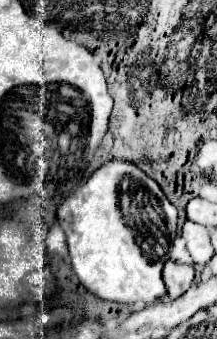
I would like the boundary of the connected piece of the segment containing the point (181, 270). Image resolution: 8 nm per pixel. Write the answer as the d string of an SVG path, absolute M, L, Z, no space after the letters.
M168 260L164 266L162 278L164 278L166 290L168 290L168 298L176 300L190 288L190 284L194 280L194 268Z

